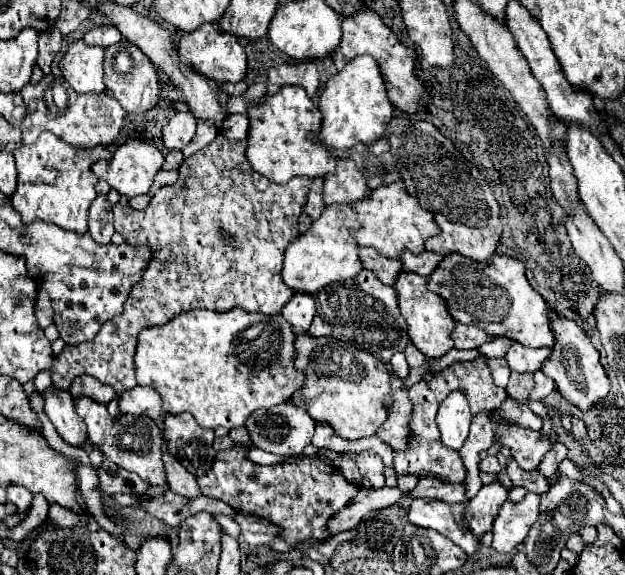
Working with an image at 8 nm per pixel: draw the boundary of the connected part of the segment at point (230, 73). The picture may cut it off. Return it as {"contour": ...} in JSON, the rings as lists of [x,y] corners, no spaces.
{"contour":[[[204,23],[204,27],[198,27],[196,31],[192,31],[192,35],[182,35],[176,51],[180,59],[184,59],[184,63],[190,63],[194,67],[194,71],[200,71],[216,83],[238,83],[246,75],[246,53],[240,47],[236,35],[220,31],[216,23]]]}

